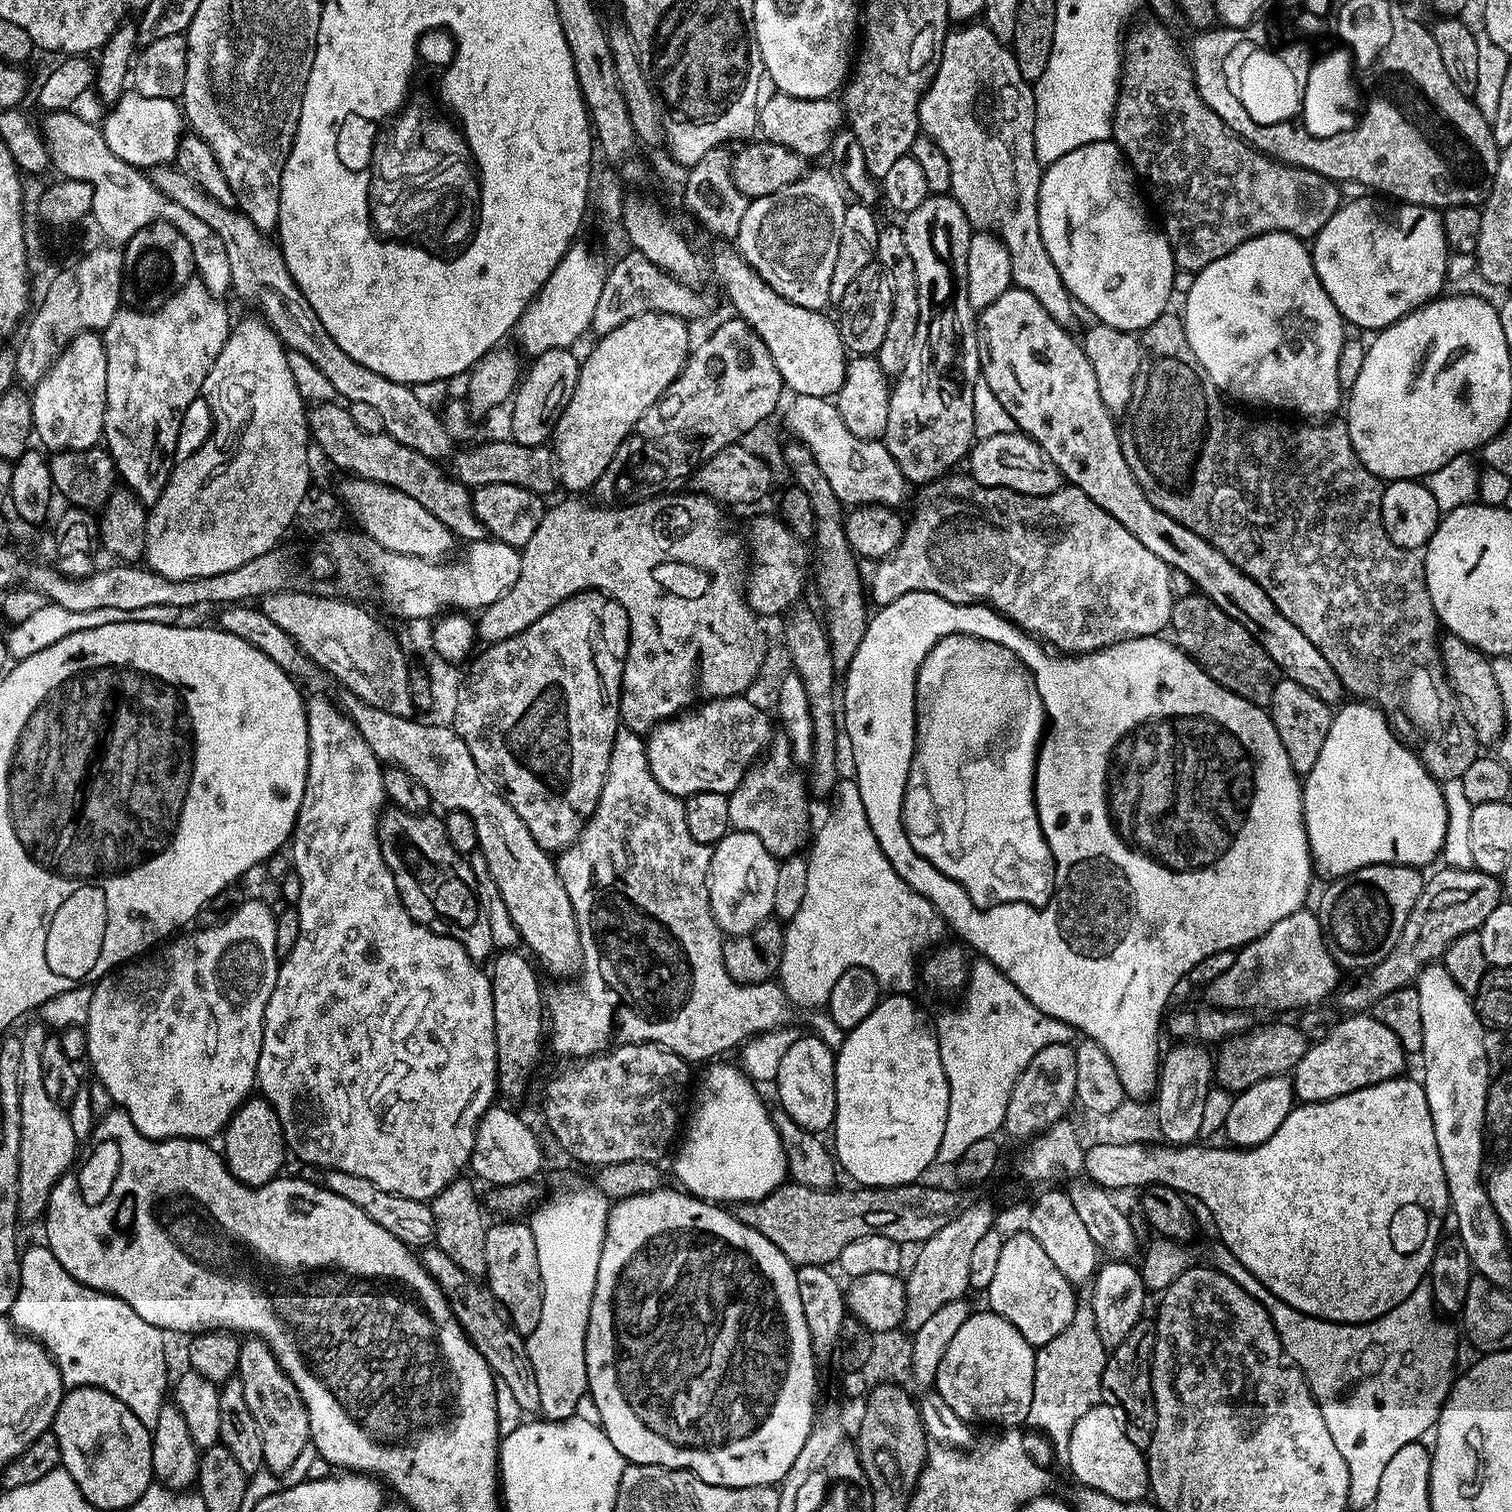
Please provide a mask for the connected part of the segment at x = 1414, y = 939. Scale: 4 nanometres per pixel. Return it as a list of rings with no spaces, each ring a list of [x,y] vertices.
[[[1443,867],[1425,881],[1423,892],[1398,936],[1390,954],[1365,973],[1360,984],[1341,987],[1334,1000],[1348,1014],[1360,1014],[1371,1009],[1384,995],[1409,987],[1423,967],[1443,959],[1446,949],[1462,934],[1479,931],[1486,918],[1503,899],[1501,881],[1475,868],[1466,871]]]

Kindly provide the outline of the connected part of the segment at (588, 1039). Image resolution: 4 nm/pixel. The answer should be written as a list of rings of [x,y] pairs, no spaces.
[[[623,726],[617,728],[614,734],[614,746],[610,750],[610,766],[606,774],[606,783],[602,786],[602,794],[596,803],[594,814],[586,822],[586,826],[582,830],[582,834],[575,842],[564,849],[555,857],[554,863],[556,865],[556,873],[562,878],[562,886],[566,886],[566,894],[570,894],[570,906],[576,915],[576,925],[578,926],[578,934],[580,935],[580,946],[582,952],[582,962],[580,963],[580,970],[578,973],[578,981],[580,985],[572,984],[576,982],[568,982],[565,988],[560,988],[551,997],[546,1000],[546,1012],[550,1017],[550,1036],[552,1032],[552,1048],[560,1056],[576,1056],[572,1058],[587,1058],[589,1056],[597,1055],[601,1052],[609,1051],[622,1044],[661,1044],[664,1048],[669,1048],[674,1054],[678,1054],[683,1060],[695,1062],[695,1060],[704,1060],[703,1062],[711,1061],[713,1058],[720,1058],[723,1052],[728,1052],[731,1048],[739,1049],[745,1041],[748,1041],[754,1036],[762,1032],[774,1031],[776,1028],[783,1028],[789,1023],[788,1015],[794,1012],[793,1005],[788,1003],[787,994],[780,989],[779,983],[767,980],[761,984],[740,984],[736,980],[730,978],[730,974],[724,965],[722,958],[722,950],[724,949],[725,937],[722,935],[719,926],[716,924],[716,919],[712,917],[712,907],[710,906],[710,898],[708,897],[708,867],[710,866],[710,858],[712,857],[712,848],[702,842],[694,842],[694,837],[690,835],[690,829],[686,826],[686,818],[684,817],[684,800],[681,797],[668,793],[655,781],[654,775],[651,774],[650,766],[647,764],[647,754],[645,752],[645,741],[642,739],[641,733],[631,732],[629,728]]]

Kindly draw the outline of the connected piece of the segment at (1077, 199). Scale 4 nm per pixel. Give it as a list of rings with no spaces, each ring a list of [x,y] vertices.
[[[1111,139],[1080,146],[1047,165],[1041,173],[1039,232],[1069,295],[1088,308],[1099,323],[1128,332],[1143,331],[1167,311],[1176,275],[1168,238],[1150,222],[1145,205],[1135,173],[1126,165],[1122,151]]]

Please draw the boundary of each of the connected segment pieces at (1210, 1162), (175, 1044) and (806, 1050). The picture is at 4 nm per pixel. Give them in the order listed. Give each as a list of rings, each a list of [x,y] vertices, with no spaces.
[[[1397,1078],[1394,1080],[1387,1080],[1381,1084],[1371,1084],[1365,1088],[1354,1090],[1350,1094],[1342,1094],[1338,1098],[1330,1098],[1326,1101],[1314,1101],[1312,1103],[1297,1103],[1286,1115],[1285,1121],[1282,1122],[1276,1133],[1271,1134],[1266,1142],[1262,1142],[1253,1148],[1242,1148],[1225,1146],[1226,1148],[1199,1148],[1199,1143],[1193,1142],[1183,1146],[1169,1146],[1164,1142],[1155,1142],[1151,1144],[1138,1145],[1098,1145],[1090,1146],[1084,1149],[1084,1168],[1083,1175],[1087,1177],[1091,1183],[1095,1184],[1097,1188],[1104,1188],[1107,1190],[1115,1190],[1114,1188],[1137,1188],[1143,1190],[1153,1184],[1165,1184],[1166,1187],[1174,1189],[1174,1191],[1187,1194],[1193,1201],[1199,1202],[1212,1215],[1212,1223],[1214,1231],[1216,1230],[1219,1243],[1225,1244],[1230,1251],[1233,1252],[1234,1257],[1238,1258],[1238,1262],[1242,1264],[1255,1278],[1258,1278],[1262,1285],[1270,1290],[1282,1302],[1289,1304],[1294,1310],[1304,1312],[1308,1316],[1317,1316],[1320,1320],[1333,1320],[1336,1324],[1369,1324],[1371,1320],[1377,1320],[1380,1316],[1385,1316],[1390,1310],[1394,1310],[1394,1306],[1398,1306],[1406,1298],[1410,1298],[1412,1291],[1420,1284],[1425,1283],[1426,1277],[1429,1275],[1429,1268],[1431,1266],[1432,1256],[1435,1254],[1436,1246],[1442,1239],[1440,1227],[1444,1224],[1444,1216],[1449,1215],[1450,1205],[1448,1202],[1448,1183],[1446,1182],[1446,1174],[1442,1168],[1442,1158],[1439,1157],[1437,1139],[1434,1136],[1434,1125],[1431,1121],[1430,1108],[1427,1106],[1426,1094],[1419,1079],[1404,1080],[1405,1078]]]
[[[245,899],[244,903],[236,909],[234,915],[228,917],[227,920],[221,922],[213,928],[202,928],[199,930],[188,930],[183,934],[177,935],[175,938],[169,939],[163,946],[157,947],[155,950],[149,951],[147,954],[141,955],[139,958],[123,965],[119,970],[113,970],[107,976],[95,981],[92,988],[92,997],[90,998],[90,1010],[88,1011],[88,1023],[86,1031],[88,1033],[88,1054],[87,1063],[92,1063],[92,1068],[96,1071],[95,1079],[106,1086],[109,1091],[113,1105],[119,1106],[125,1114],[130,1118],[130,1122],[134,1122],[134,1126],[144,1136],[149,1136],[151,1140],[203,1140],[211,1141],[211,1136],[219,1137],[225,1131],[228,1123],[231,1122],[232,1116],[240,1108],[249,1097],[253,1095],[254,1085],[256,1084],[256,1067],[258,1066],[258,1058],[262,1050],[262,1038],[264,1037],[264,1015],[266,1014],[266,1002],[270,1002],[270,994],[276,985],[276,970],[278,967],[278,957],[274,950],[274,926],[276,925],[276,912],[268,909],[260,900]]]
[[[814,1034],[801,1035],[800,1040],[794,1042],[790,1050],[782,1057],[779,1063],[777,1078],[774,1081],[779,1107],[783,1108],[788,1117],[798,1126],[802,1126],[808,1132],[824,1134],[831,1129],[836,1121],[836,1058],[833,1049],[826,1046]]]

